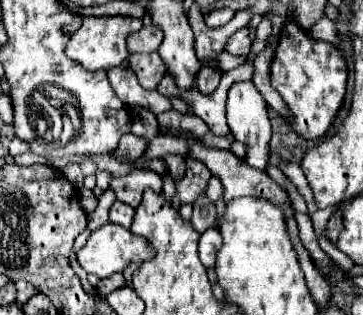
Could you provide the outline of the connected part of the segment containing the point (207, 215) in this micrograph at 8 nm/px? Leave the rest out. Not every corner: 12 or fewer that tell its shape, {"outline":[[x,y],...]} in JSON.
{"outline":[[207,196],[195,202],[191,226],[199,234],[215,226],[215,204]]}

